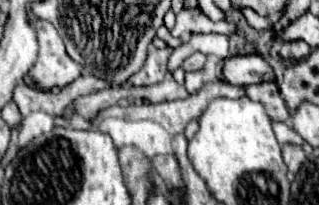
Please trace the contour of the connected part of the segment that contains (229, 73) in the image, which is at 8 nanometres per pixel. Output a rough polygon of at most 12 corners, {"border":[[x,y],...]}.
{"border":[[260,55],[228,57],[224,81],[252,85],[274,81]]}

